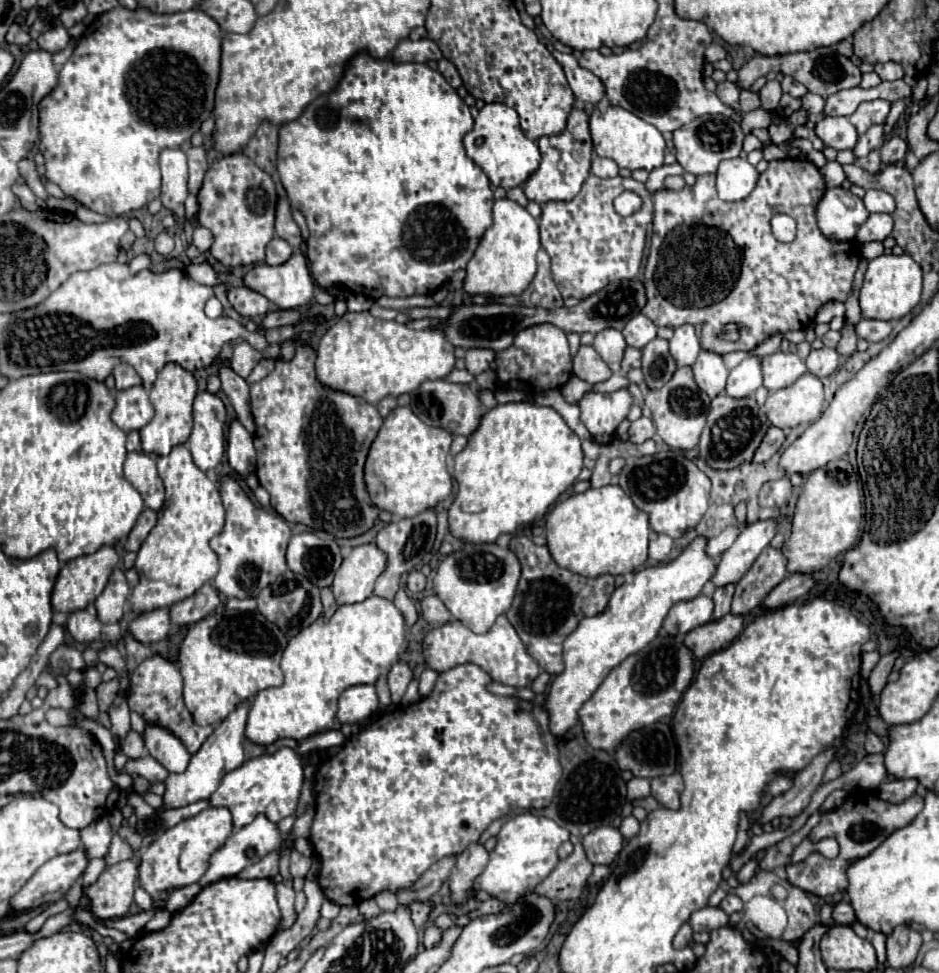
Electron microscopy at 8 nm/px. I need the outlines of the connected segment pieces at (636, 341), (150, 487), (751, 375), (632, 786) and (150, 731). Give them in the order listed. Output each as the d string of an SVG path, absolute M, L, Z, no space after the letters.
M635 315L623 329L623 337L629 347L643 349L651 339L657 337L657 327L645 317L645 315Z
M143 451L127 453L125 479L141 493L145 507L159 511L165 501L165 489L155 469L155 459Z
M749 355L735 369L731 369L727 379L727 395L731 397L751 397L763 385L761 357Z
M633 777L633 779L627 783L627 797L629 797L631 801L641 799L641 797L647 797L649 791L651 791L651 787L649 787L649 779Z
M147 723L145 725L145 747L151 757L155 757L171 773L181 773L189 763L189 751L183 741L175 737L169 729Z

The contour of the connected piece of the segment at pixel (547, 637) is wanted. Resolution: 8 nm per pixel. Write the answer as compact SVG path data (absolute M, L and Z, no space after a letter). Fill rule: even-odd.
M515 535L509 541L509 547L521 561L521 579L515 601L505 615L539 667L549 675L559 675L563 671L565 637L579 625L583 617L597 615L607 607L607 601L615 589L615 577L599 575L591 579L569 569L561 569L553 561L547 545L535 545L523 535Z

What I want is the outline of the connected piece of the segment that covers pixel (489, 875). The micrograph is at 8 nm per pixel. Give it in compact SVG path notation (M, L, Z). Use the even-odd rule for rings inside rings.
M523 813L509 819L497 835L497 845L489 853L485 871L475 879L475 889L483 889L503 903L515 903L521 895L533 891L555 869L559 861L557 849L567 839L569 831L547 817Z

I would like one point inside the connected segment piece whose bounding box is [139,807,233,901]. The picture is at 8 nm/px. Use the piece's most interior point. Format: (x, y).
(165, 865)

